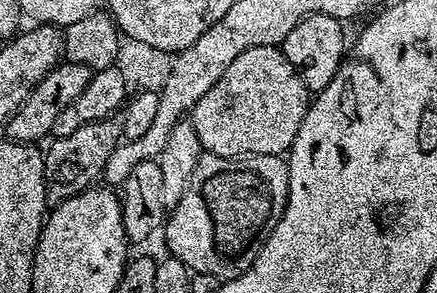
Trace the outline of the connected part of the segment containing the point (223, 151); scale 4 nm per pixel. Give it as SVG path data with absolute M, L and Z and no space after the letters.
M279 46L248 47L216 79L212 91L204 91L204 99L193 107L192 120L207 153L221 157L277 157L292 147L311 100L304 79L300 79Z

